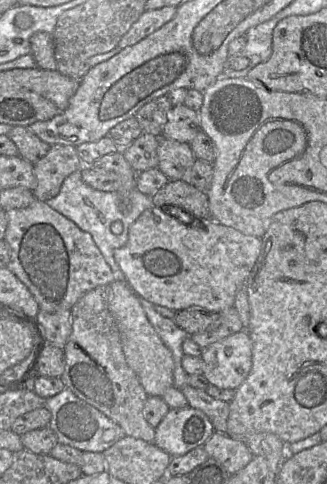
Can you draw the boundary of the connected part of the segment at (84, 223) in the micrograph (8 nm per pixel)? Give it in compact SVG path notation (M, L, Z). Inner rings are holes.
M75 171L63 182L57 196L46 203L57 212L73 221L81 230L91 234L94 242L111 267L116 281L125 281L125 275L115 260L114 252L123 247L128 240L129 229L138 217L147 209L154 207L151 196L140 192L137 188L129 191L130 211L123 213L119 208L119 193L117 191L99 191L82 179L81 171Z

